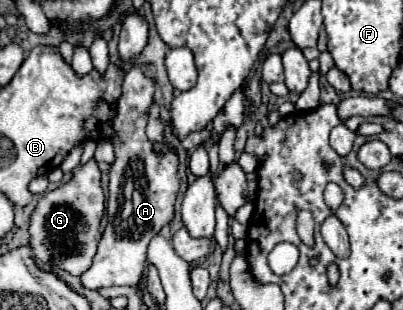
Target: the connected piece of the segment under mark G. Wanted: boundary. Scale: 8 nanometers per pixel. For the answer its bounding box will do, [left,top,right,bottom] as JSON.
[30,158,104,276]

